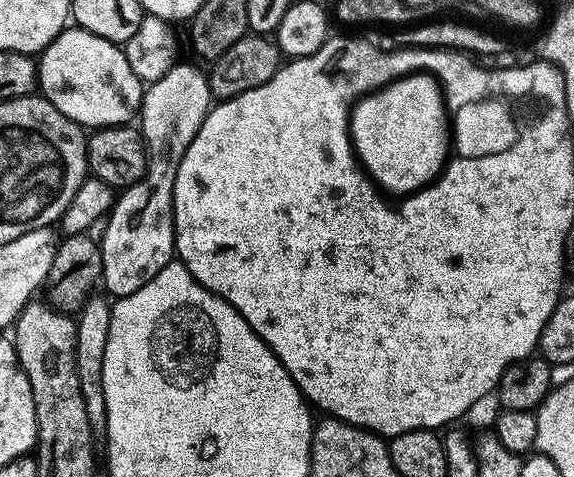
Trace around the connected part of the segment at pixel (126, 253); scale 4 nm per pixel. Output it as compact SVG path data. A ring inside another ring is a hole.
M176 63L160 80L150 81L146 85L141 96L143 109L140 110L139 116L143 119L141 135L147 150L147 173L136 184L129 185L116 195L111 211L102 225L104 228L100 247L103 263L101 284L102 287L107 287L115 298L141 290L141 286L145 286L145 282L155 277L175 256L175 179L185 158L185 150L189 150L193 138L197 138L201 122L205 122L207 113L213 107L211 86L205 72L191 64L183 63Z

